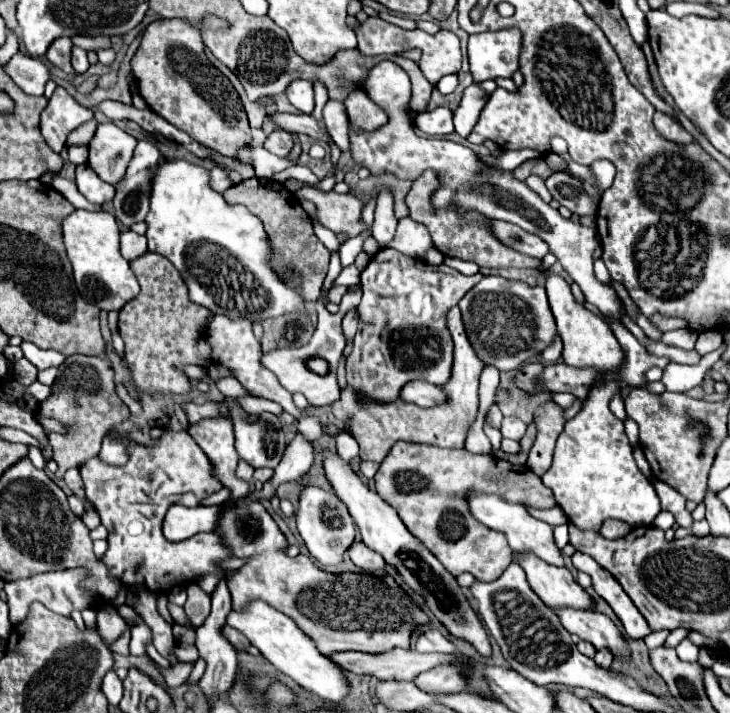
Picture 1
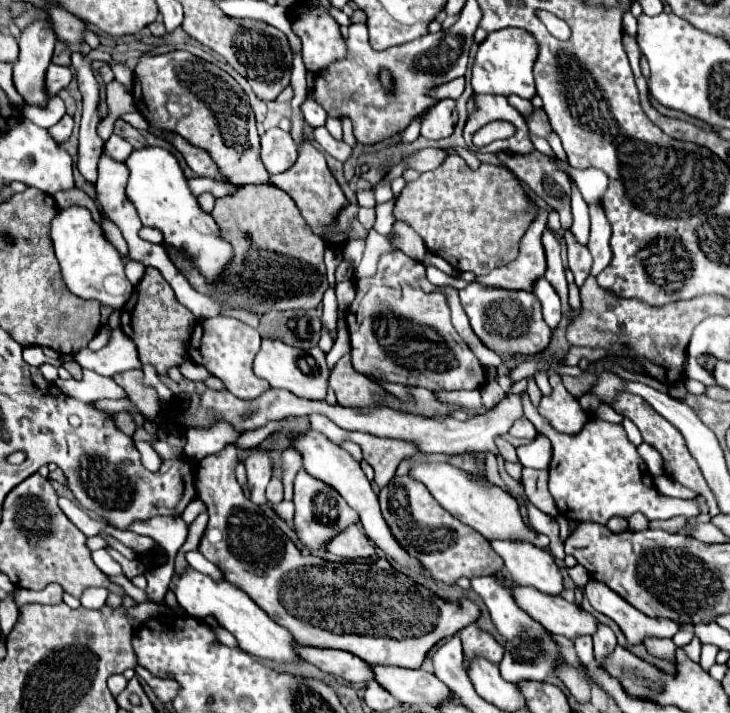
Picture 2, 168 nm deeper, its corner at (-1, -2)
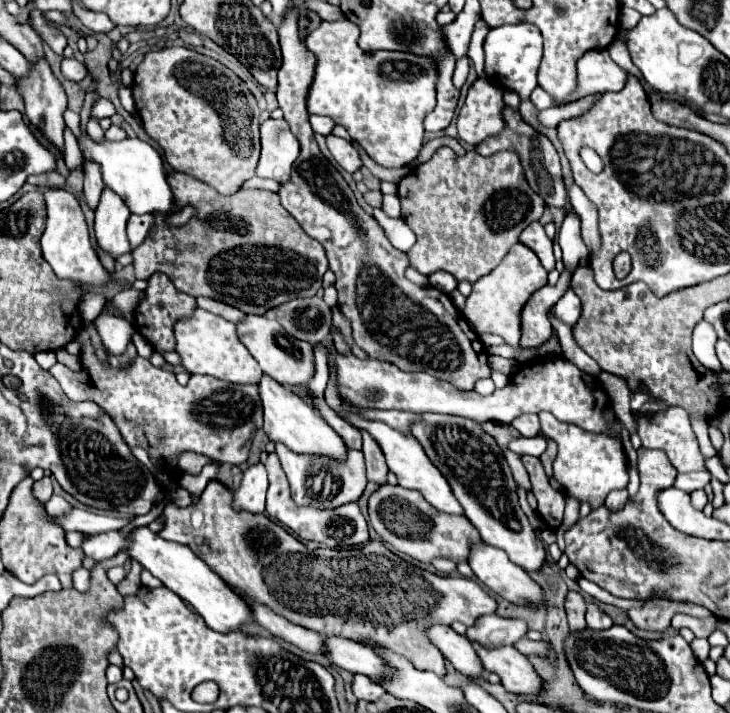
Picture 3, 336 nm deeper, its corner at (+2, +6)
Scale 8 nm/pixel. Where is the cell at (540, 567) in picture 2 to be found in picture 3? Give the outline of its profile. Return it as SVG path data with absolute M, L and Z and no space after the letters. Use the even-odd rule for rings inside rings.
M423 414L421 424L417 424L411 434L421 442L425 454L449 480L467 520L479 530L483 542L505 550L509 560L527 572L541 570L547 556L543 542L535 536L525 512L519 508L515 480L497 442L475 422L449 414Z

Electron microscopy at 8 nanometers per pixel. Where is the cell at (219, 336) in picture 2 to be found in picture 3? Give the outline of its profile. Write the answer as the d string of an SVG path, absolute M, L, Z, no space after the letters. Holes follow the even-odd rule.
M197 308L191 318L179 320L175 324L177 338L177 354L181 356L183 366L191 374L209 374L219 380L227 380L233 384L257 384L263 376L259 364L251 358L249 350L237 336L237 324L211 314L207 310Z

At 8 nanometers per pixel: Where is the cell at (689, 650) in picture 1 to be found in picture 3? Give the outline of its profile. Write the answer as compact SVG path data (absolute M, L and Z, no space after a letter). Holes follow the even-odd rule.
M695 638L695 640L691 642L691 650L693 650L693 656L695 656L699 662L703 662L703 660L707 660L707 656L709 656L709 642L707 642L705 638Z

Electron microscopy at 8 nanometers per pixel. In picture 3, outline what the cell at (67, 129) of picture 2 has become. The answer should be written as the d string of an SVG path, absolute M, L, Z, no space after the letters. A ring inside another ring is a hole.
M65 128L65 162L69 168L75 168L83 162L83 156L81 156L81 150L79 150L79 144L77 144L77 138L73 136L73 132L69 128Z

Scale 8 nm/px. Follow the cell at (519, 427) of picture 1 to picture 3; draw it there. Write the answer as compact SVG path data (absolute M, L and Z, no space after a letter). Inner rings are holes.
M521 414L521 416L517 416L511 424L513 424L523 436L527 436L527 438L537 436L537 432L539 432L539 418L537 418L537 414Z

